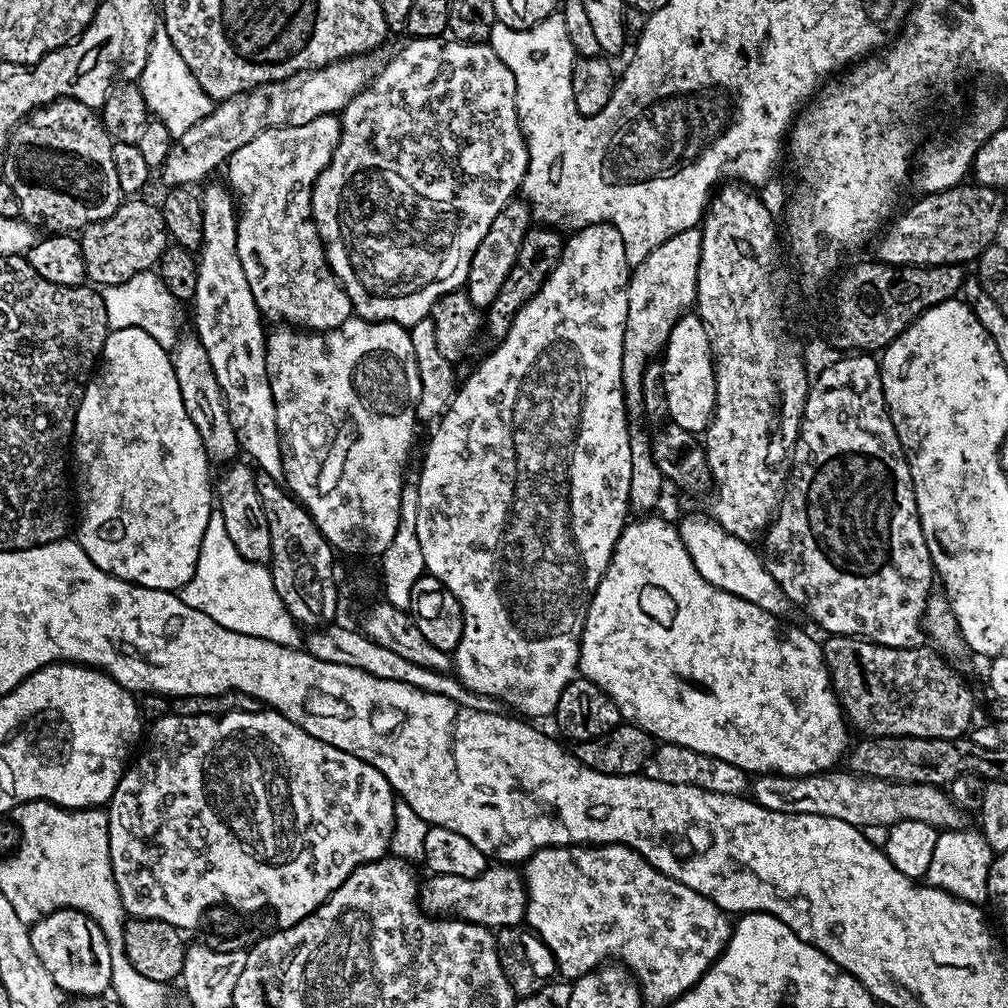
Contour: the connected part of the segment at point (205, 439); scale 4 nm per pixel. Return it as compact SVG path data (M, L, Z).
M188 334L185 340L183 337L177 343L171 358L178 386L182 390L182 406L186 406L186 414L190 422L194 422L194 430L198 430L198 438L202 438L202 446L209 461L213 465L220 464L219 466L232 464L237 459L241 447L234 426L230 426L226 398L222 394L222 386L218 386L218 378L214 378L214 366L210 366L210 354L195 335Z

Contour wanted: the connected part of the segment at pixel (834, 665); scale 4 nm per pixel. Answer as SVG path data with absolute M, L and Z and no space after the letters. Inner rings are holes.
M829 635L827 639L822 647L828 676L855 731L857 728L868 738L913 736L943 740L958 740L967 733L964 731L972 724L972 692L939 651L928 646L891 648L858 636Z

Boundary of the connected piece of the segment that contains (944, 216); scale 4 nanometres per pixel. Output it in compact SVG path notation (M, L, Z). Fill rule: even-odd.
M975 182L921 195L921 200L914 201L900 217L897 215L883 229L882 235L875 241L875 259L881 264L891 264L893 268L971 265L991 244L997 243L1002 218L1006 214L1004 196L999 188Z

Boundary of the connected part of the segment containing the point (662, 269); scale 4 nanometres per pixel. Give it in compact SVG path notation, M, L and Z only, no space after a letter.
M699 227L682 230L674 238L666 238L658 250L650 250L642 262L631 269L626 294L626 330L622 334L622 390L624 408L628 412L628 437L630 438L630 498L628 507L633 513L648 514L660 500L660 491L666 485L658 466L652 457L652 444L649 433L636 424L636 419L644 416L642 402L642 377L646 366L653 363L663 353L670 334L677 322L695 305L696 283L698 282L698 262L702 254L702 234Z

